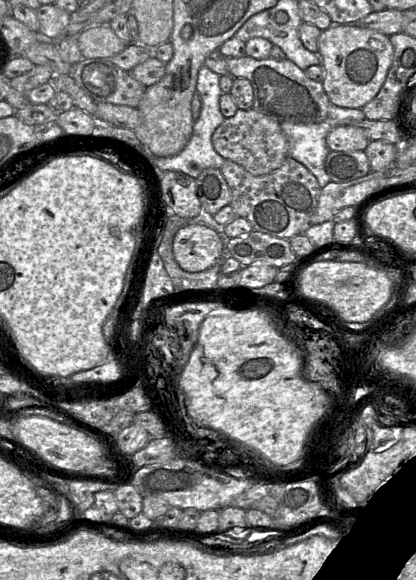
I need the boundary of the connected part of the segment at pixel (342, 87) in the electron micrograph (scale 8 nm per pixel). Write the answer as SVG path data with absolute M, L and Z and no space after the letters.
M332 24L323 30L318 55L325 72L322 85L331 103L342 108L362 109L383 86L393 53L389 36L372 29Z

